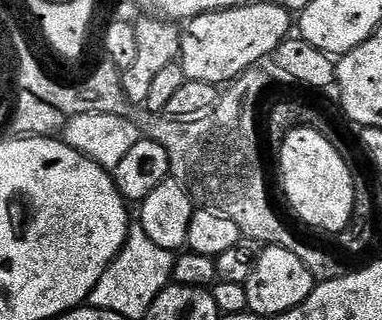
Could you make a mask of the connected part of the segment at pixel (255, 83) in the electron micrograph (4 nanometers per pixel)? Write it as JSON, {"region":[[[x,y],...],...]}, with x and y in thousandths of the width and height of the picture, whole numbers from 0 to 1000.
{"region":[[[707,203],[654,209],[641,228],[626,234],[579,288],[571,325],[560,331],[547,359],[531,359],[505,378],[442,366],[387,366],[387,391],[366,391],[366,409],[380,431],[429,453],[429,466],[445,481],[448,550],[492,600],[510,638],[568,659],[571,669],[618,691],[618,703],[628,703],[634,731],[647,750],[668,747],[675,766],[741,772],[757,778],[762,791],[775,791],[775,803],[785,803],[785,816],[796,816],[796,828],[806,828],[825,878],[856,884],[908,856],[911,834],[903,834],[880,800],[861,797],[859,788],[840,784],[832,772],[809,772],[796,750],[777,747],[738,700],[736,678],[717,663],[717,647],[707,638],[707,597],[696,588],[696,522],[686,513],[686,472],[675,463],[681,384],[665,375],[665,331],[673,328],[675,306],[704,278],[717,234],[723,238],[720,213],[696,206]]]}

